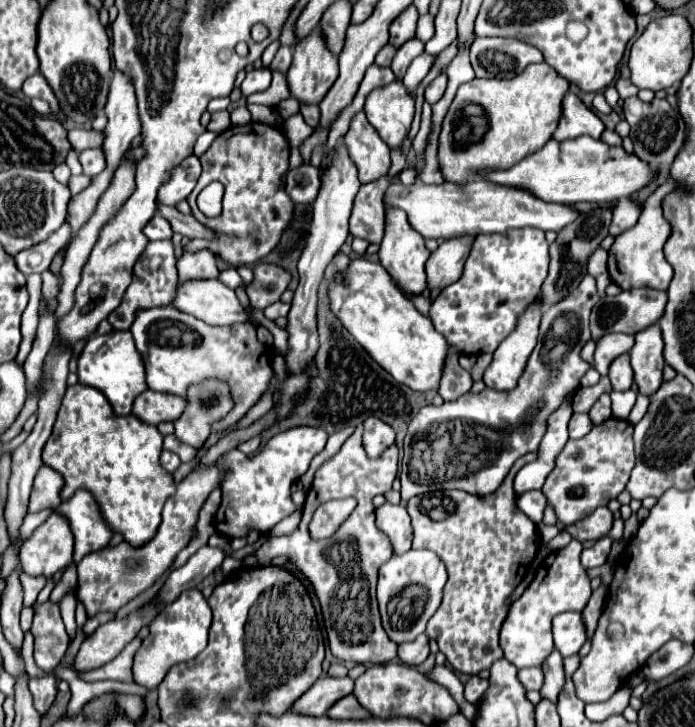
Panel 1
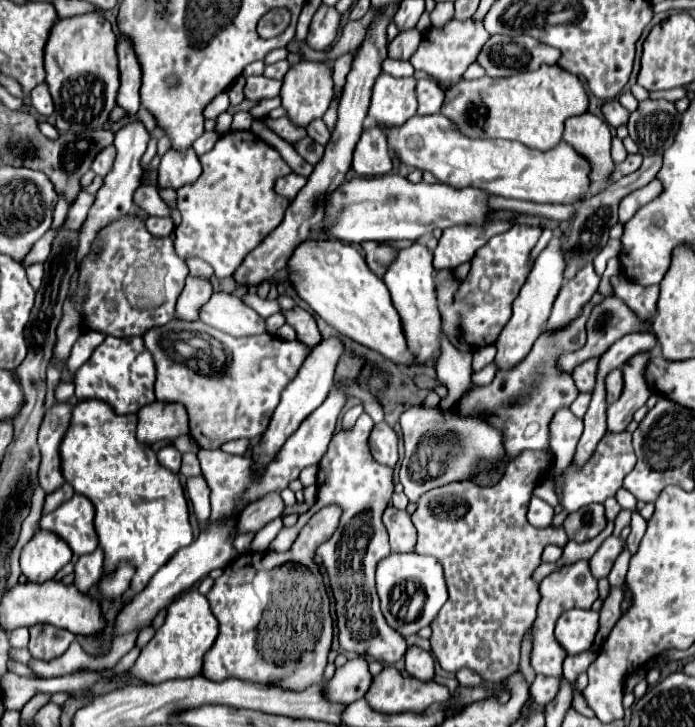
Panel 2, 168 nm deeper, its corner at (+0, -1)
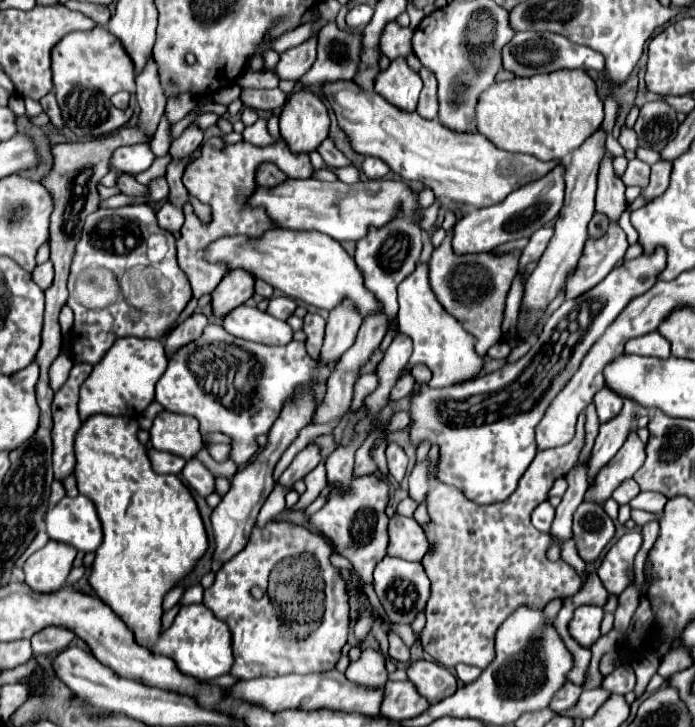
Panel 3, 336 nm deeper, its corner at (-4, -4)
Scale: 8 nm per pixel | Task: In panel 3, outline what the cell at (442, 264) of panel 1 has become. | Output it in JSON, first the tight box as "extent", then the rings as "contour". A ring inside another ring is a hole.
{"extent":[452,166,564,256],"contour":[[[556,166],[540,180],[534,180],[512,192],[500,204],[470,210],[464,218],[460,218],[452,232],[452,250],[456,250],[456,256],[464,256],[476,252],[490,252],[496,246],[510,240],[530,238],[534,230],[550,224],[558,216],[562,200],[564,200],[564,166]]]}

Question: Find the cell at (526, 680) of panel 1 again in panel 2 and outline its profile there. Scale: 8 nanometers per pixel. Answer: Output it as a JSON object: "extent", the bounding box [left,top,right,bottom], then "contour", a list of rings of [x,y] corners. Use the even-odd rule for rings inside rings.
{"extent":[532,675,560,705],"contour":[[[536,675],[534,683],[532,683],[532,695],[534,695],[534,701],[538,705],[548,705],[556,695],[558,695],[558,689],[560,689],[560,677],[546,677],[546,675]]]}

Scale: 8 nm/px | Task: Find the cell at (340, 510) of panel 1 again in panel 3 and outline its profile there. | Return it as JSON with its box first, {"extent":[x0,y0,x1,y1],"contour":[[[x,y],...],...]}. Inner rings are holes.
{"extent":[204,522,350,680],"contour":[[[270,522],[266,528],[254,528],[246,548],[216,572],[214,584],[204,590],[204,606],[226,622],[232,632],[232,676],[244,680],[264,674],[314,674],[328,672],[336,666],[340,650],[348,640],[350,608],[346,582],[330,564],[330,554],[332,546],[322,534],[292,526],[290,522]],[[280,562],[286,562],[286,576],[290,574],[290,578],[286,578],[284,594],[294,594],[294,598],[288,600],[290,608],[284,606],[286,628],[282,628],[280,610],[272,604],[268,594],[260,600],[252,596],[254,586],[266,592],[270,572]]]}

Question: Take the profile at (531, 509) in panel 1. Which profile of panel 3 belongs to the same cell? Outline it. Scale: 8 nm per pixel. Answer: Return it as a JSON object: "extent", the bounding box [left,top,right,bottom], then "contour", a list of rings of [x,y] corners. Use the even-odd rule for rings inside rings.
{"extent":[532,502,554,532],"contour":[[[542,502],[540,506],[534,508],[532,512],[532,524],[534,528],[538,528],[540,532],[548,532],[554,520],[554,508],[550,506],[550,502]]]}

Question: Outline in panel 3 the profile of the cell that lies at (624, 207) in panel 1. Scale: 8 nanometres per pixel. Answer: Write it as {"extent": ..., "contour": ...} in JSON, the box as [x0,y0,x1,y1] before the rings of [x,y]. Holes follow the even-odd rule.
{"extent":[642,162,672,202],"contour":[[[656,162],[656,164],[652,166],[650,184],[642,190],[642,196],[644,196],[648,202],[654,200],[654,198],[658,198],[660,194],[664,194],[664,190],[668,188],[670,170],[672,170],[672,164],[670,164],[670,162]]]}

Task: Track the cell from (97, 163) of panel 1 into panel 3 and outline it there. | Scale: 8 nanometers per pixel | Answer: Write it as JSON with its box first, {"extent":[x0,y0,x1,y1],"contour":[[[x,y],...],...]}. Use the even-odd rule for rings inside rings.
{"extent":[110,144,154,174],"contour":[[[148,144],[122,146],[122,148],[116,148],[116,152],[112,154],[110,168],[120,170],[120,172],[138,174],[138,172],[146,170],[152,164],[152,160],[154,160],[154,154]]]}

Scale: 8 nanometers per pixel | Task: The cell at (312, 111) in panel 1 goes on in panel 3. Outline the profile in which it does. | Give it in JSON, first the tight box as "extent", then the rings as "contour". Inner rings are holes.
{"extent":[318,138,350,168],"contour":[[[326,138],[326,140],[322,142],[322,146],[320,146],[318,152],[320,152],[320,156],[324,158],[324,162],[330,164],[330,166],[340,168],[340,166],[348,166],[348,164],[350,164],[350,160],[336,148],[336,144],[334,144],[332,138]]]}

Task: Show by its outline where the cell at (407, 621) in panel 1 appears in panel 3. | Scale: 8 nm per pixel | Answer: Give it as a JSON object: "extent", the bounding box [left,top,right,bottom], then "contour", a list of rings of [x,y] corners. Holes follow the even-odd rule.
{"extent":[374,556,430,624],"contour":[[[386,556],[382,562],[378,562],[374,570],[374,590],[392,624],[412,624],[416,614],[426,608],[430,596],[430,580],[420,562]]]}

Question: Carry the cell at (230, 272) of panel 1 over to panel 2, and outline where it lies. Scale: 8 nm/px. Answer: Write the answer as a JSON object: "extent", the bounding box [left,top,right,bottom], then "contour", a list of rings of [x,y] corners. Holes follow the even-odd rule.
{"extent":[244,293,280,319],"contour":[[[248,293],[248,295],[244,297],[244,303],[248,303],[248,307],[252,307],[262,319],[268,319],[268,317],[274,315],[274,313],[280,313],[280,305],[278,305],[278,301],[260,299],[258,295],[252,295],[252,293]]]}

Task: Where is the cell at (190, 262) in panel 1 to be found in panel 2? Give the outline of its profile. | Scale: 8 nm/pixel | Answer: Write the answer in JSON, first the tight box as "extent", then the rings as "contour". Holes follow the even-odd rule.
{"extent":[176,277,212,321],"contour":[[[188,277],[186,287],[176,303],[176,319],[180,321],[196,321],[200,319],[200,309],[212,295],[210,281]]]}

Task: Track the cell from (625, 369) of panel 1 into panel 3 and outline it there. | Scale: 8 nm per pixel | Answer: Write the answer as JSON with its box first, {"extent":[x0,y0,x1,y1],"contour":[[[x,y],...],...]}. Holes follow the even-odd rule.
{"extent":[594,388,622,422],"contour":[[[602,388],[594,396],[594,404],[596,404],[596,412],[598,412],[600,422],[608,422],[610,418],[614,418],[620,412],[622,398],[616,396],[616,392],[612,392],[612,388]]]}

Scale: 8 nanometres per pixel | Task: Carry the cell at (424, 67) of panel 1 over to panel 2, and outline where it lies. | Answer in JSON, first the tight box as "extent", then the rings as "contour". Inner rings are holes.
{"extent":[410,19,490,89],"contour":[[[450,19],[442,27],[430,27],[430,29],[424,31],[416,53],[410,57],[410,63],[414,65],[414,69],[424,71],[432,79],[436,79],[436,83],[442,89],[448,89],[448,87],[454,87],[454,85],[458,85],[462,81],[464,71],[472,63],[478,61],[478,53],[480,53],[480,49],[484,47],[484,43],[488,39],[490,39],[490,33],[484,29],[482,21]]]}

